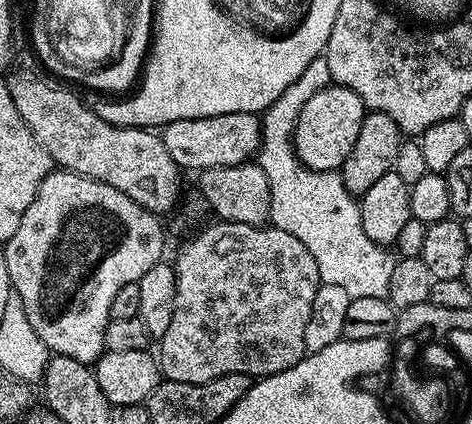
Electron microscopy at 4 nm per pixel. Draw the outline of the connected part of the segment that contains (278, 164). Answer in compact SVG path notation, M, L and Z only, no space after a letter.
M323 55L311 59L311 63L307 63L307 71L303 71L303 75L299 75L299 79L295 79L295 83L291 83L291 87L287 87L283 95L279 95L279 99L275 99L275 103L261 117L261 146L257 148L255 164L263 171L263 175L267 175L267 183L271 187L269 221L272 228L287 231L287 235L295 235L295 239L299 239L299 243L303 243L303 247L311 251L324 284L343 287L350 299L388 298L394 254L386 246L376 245L374 241L367 239L358 198L352 197L347 187L343 187L340 172L308 169L297 160L297 153L293 150L293 129L297 125L299 111L303 111L303 103L307 103L307 99L311 99L315 91L326 89L330 83L331 67L327 67L327 59Z

